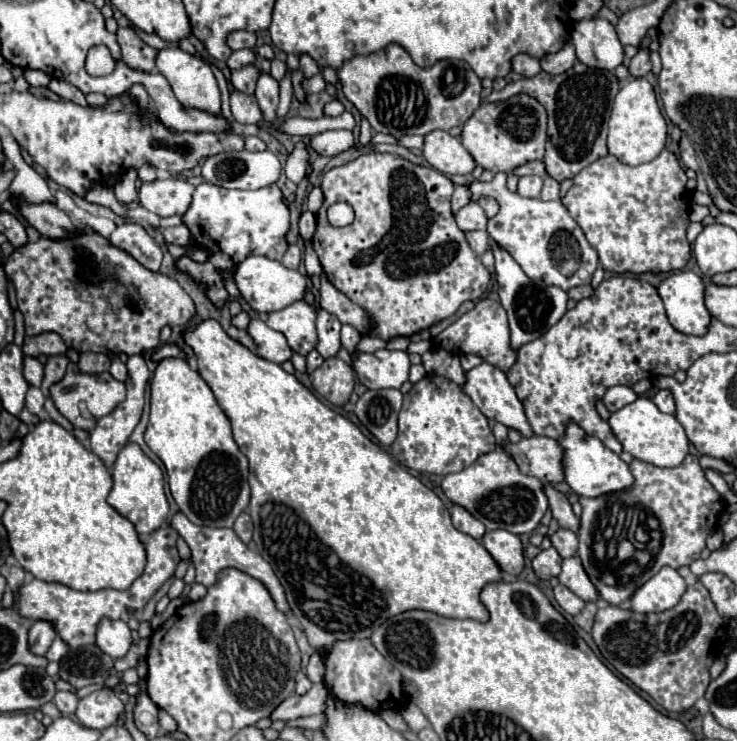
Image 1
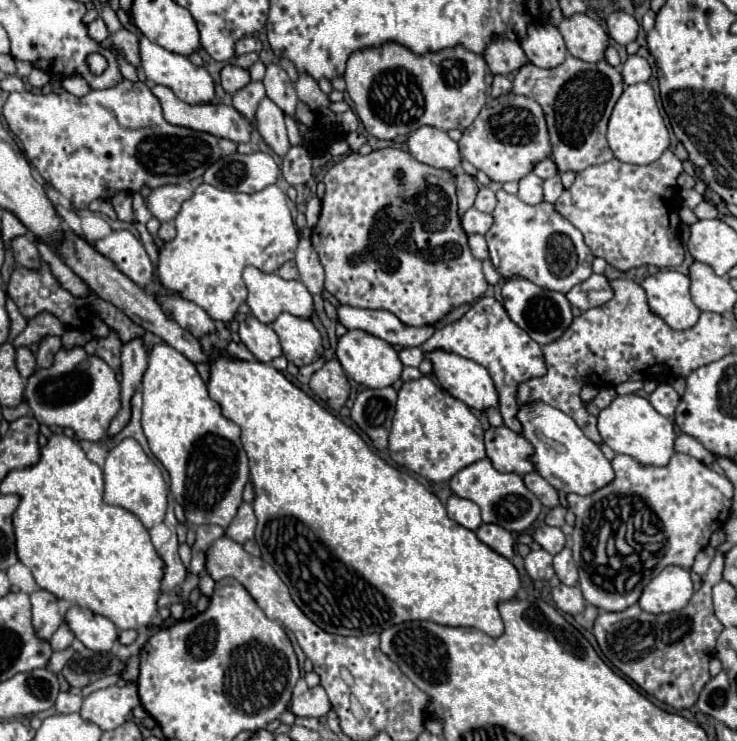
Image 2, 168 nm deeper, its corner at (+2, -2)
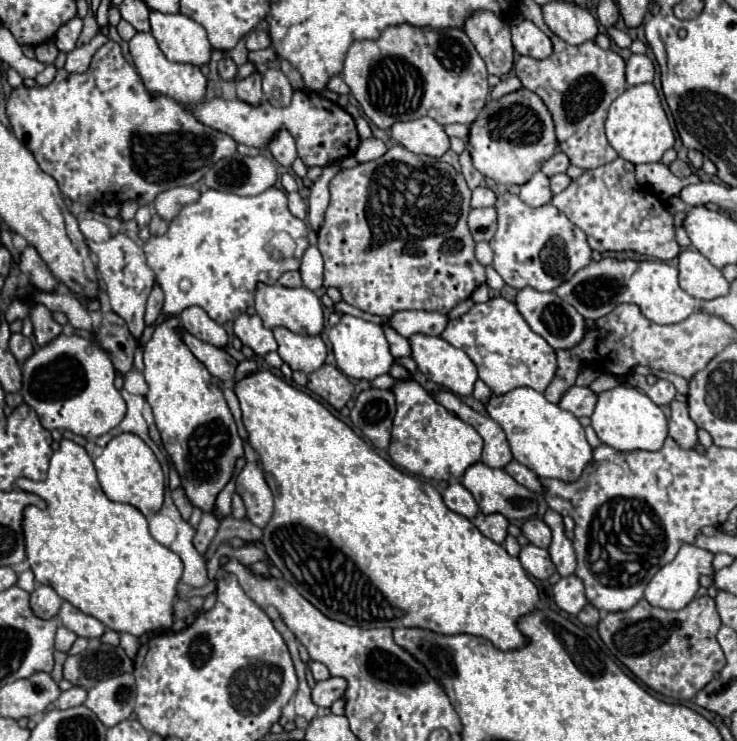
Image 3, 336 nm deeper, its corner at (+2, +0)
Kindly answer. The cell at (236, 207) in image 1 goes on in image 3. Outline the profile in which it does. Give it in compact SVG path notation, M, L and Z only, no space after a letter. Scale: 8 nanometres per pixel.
M272 186L258 196L206 190L198 202L182 208L170 222L166 234L150 236L144 244L146 264L154 270L156 282L164 292L164 308L158 322L145 327L134 354L133 367L144 370L145 343L166 316L178 316L184 308L200 306L220 326L234 322L254 304L258 284L276 284L284 272L300 268L306 248L306 222L292 216L284 190Z

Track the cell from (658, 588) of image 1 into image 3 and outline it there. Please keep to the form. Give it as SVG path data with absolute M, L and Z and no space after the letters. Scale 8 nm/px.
M684 544L680 548L680 552L676 554L676 558L672 562L668 562L666 566L662 566L654 578L650 580L648 588L644 590L644 598L656 606L656 608L664 608L664 610L680 610L684 608L698 592L700 588L700 576L714 576L714 568L712 568L712 558L714 554L708 550L702 550L694 544Z

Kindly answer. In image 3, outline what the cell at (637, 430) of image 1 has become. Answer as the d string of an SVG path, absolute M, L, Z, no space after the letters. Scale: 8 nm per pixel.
M618 384L616 388L598 394L598 402L592 414L592 428L604 444L620 452L630 452L630 450L654 452L662 448L668 436L668 420L664 410L658 404L654 404L644 392L626 384Z

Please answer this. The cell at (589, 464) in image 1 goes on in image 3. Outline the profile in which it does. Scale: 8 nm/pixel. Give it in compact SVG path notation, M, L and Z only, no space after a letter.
M520 386L506 394L492 394L484 404L488 416L502 426L506 432L506 440L510 444L512 456L536 472L540 478L558 478L564 482L576 480L584 466L592 460L592 448L586 442L584 428L578 418L560 406L548 402L544 394L534 388Z

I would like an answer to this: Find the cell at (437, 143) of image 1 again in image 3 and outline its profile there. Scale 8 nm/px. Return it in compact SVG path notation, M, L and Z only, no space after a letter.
M428 116L410 122L396 122L390 128L390 136L414 154L442 156L450 148L444 128Z

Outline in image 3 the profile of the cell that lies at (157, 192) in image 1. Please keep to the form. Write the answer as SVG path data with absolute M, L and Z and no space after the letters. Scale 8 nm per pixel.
M192 186L170 188L162 194L158 194L158 198L154 200L154 208L162 220L170 222L172 218L178 216L178 212L180 212L180 208L184 208L184 204L192 204L192 200L198 200L198 198L200 198L200 192Z

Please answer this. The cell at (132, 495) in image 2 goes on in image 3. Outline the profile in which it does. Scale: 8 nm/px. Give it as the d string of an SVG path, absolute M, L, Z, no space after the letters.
M118 434L114 436L104 452L94 460L96 472L98 472L98 482L104 490L104 494L114 500L114 502L126 502L136 506L144 516L152 516L162 508L165 495L166 477L162 474L160 462L154 456L154 452L140 440L140 436L128 434Z

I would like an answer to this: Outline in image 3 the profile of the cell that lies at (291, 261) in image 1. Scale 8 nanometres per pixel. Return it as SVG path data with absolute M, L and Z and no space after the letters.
M286 272L280 276L278 280L280 286L286 286L286 288L298 288L302 286L302 278L300 278L300 272Z

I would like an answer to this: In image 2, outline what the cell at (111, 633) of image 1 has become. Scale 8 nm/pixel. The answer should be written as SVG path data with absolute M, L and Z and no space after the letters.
M72 606L66 612L66 622L74 636L90 650L112 650L112 646L118 642L118 630L112 620L94 614L88 608Z

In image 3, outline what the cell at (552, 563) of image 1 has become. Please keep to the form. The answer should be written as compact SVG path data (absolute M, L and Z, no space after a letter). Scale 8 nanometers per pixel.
M532 544L522 546L518 560L524 566L524 570L538 580L546 580L556 572L556 566L552 564L550 554L544 548L538 548L538 546L532 546Z

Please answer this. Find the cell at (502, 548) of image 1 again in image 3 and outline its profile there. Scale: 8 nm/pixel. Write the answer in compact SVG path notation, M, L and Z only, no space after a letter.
M478 514L474 520L474 526L490 540L502 544L506 538L506 528L508 528L508 520L502 514Z

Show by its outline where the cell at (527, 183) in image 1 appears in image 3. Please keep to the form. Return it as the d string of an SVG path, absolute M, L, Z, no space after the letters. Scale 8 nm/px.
M536 172L520 190L520 200L526 202L532 208L544 206L552 200L552 192L550 192L550 180L544 172Z

